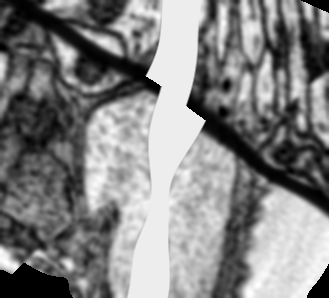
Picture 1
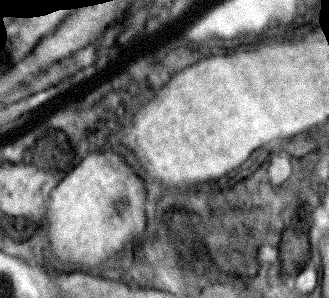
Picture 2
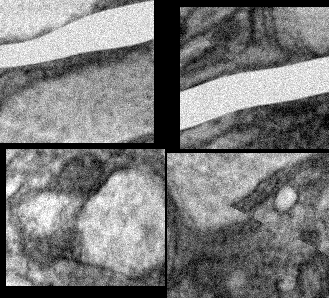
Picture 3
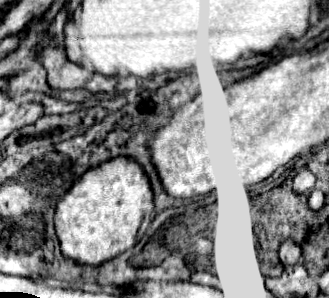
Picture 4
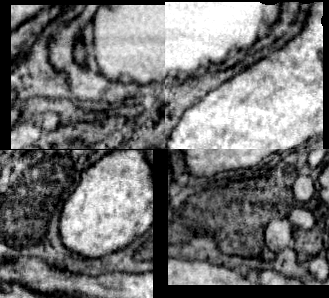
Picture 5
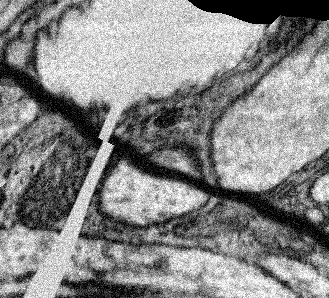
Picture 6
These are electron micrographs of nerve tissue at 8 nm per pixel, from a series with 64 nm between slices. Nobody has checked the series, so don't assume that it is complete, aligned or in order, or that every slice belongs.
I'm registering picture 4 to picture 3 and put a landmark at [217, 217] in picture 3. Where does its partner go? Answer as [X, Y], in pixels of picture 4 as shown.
[193, 190]

